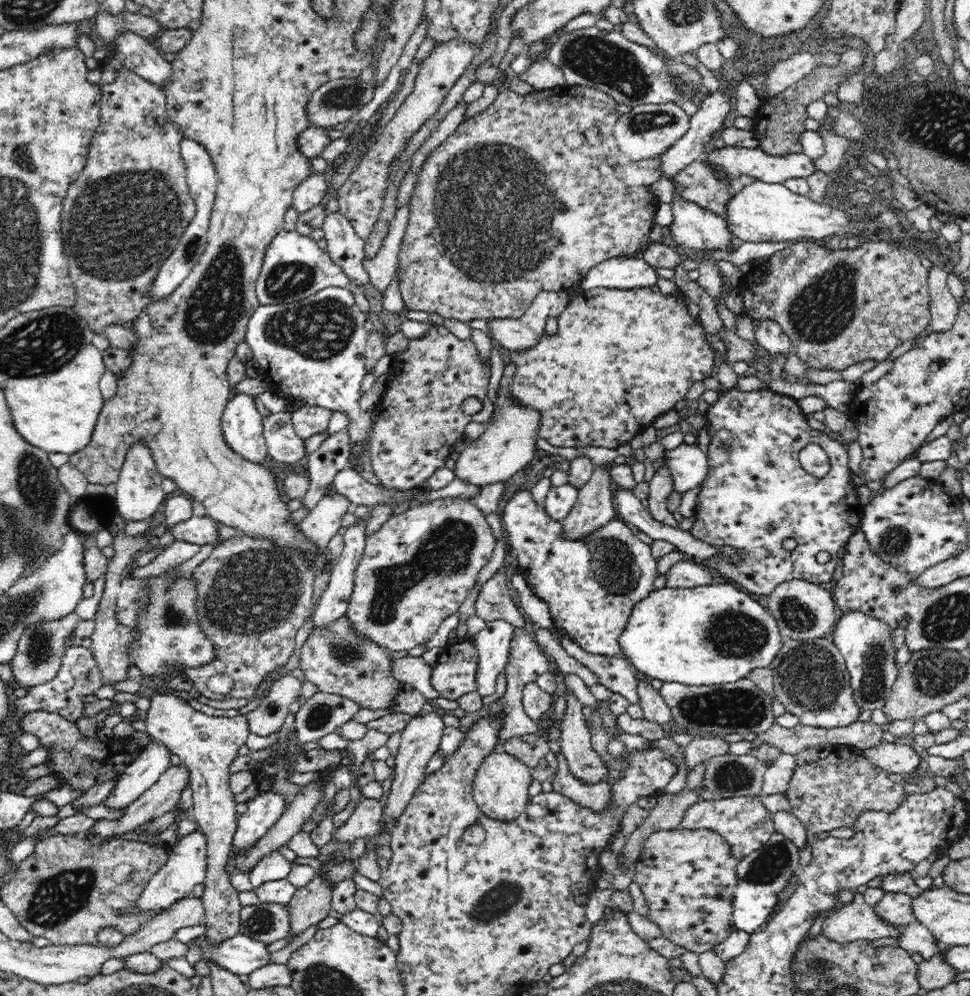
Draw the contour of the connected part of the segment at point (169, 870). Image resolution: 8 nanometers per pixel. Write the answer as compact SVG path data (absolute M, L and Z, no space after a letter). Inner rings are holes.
M201 830L194 831L178 840L169 852L168 861L164 867L148 881L140 898L137 900L137 910L161 910L173 905L177 900L188 897L194 890L194 886L204 883L208 873L208 855L206 855L207 840Z

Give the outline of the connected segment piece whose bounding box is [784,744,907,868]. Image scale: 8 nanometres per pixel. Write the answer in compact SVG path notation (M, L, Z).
M823 744L806 748L795 757L797 767L784 794L792 812L806 827L808 842L799 848L802 868L811 862L811 846L816 839L829 834L834 828L852 828L854 821L867 810L892 812L906 798L902 783L888 779L888 772L868 762L855 748Z

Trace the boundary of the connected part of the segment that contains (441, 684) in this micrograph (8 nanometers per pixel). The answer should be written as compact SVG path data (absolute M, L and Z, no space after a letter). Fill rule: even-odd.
M470 639L448 641L433 668L432 688L440 697L456 701L460 696L476 691L478 651Z

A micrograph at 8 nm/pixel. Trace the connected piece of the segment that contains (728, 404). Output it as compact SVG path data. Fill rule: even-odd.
M731 389L720 392L718 399L709 405L706 420L705 426L710 436L705 452L709 461L709 473L699 485L695 522L690 531L692 536L702 542L741 550L743 559L737 563L722 559L693 561L714 568L718 574L740 584L749 593L760 596L768 597L778 584L789 580L804 579L818 585L830 582L838 564L838 552L846 548L850 536L858 530L863 517L863 506L856 495L857 486L850 477L846 443L833 440L824 431L810 427L797 399L778 395L769 389L755 392ZM808 444L818 444L829 456L831 467L823 478L814 477L800 464L799 452ZM788 538L796 540L796 548L793 550L786 550L782 546L782 542ZM818 552L828 552L830 560L825 564L816 561Z

